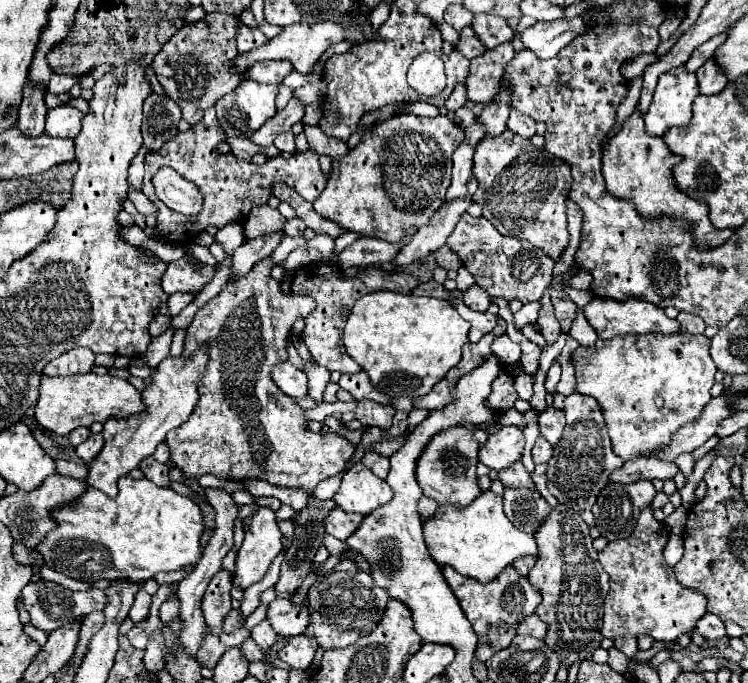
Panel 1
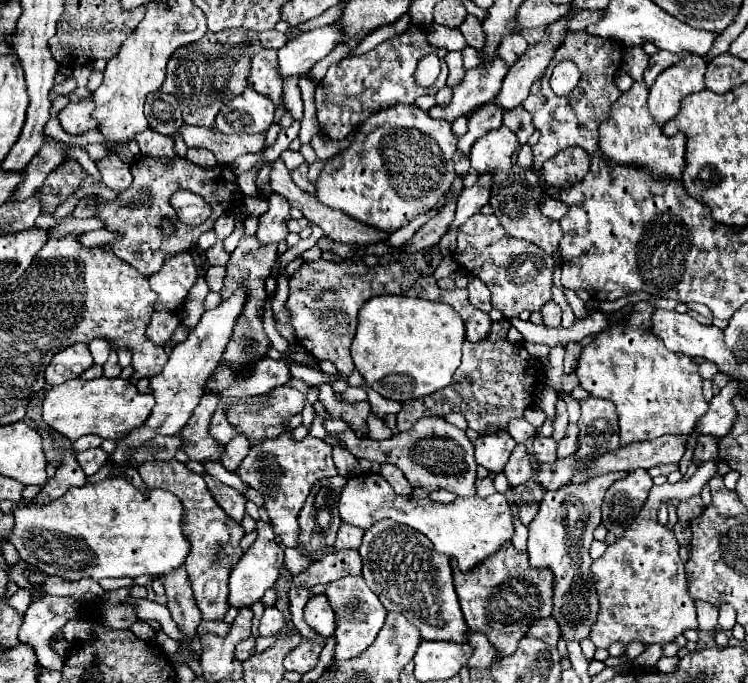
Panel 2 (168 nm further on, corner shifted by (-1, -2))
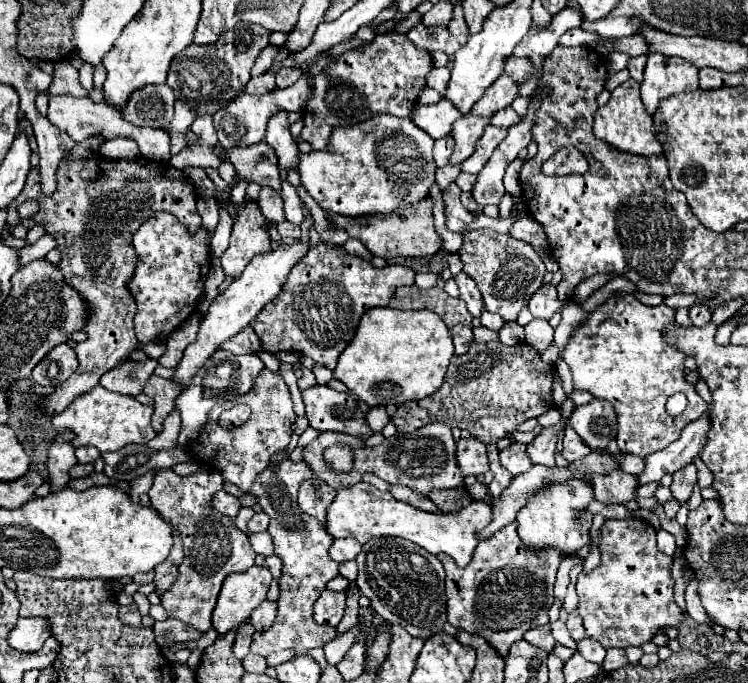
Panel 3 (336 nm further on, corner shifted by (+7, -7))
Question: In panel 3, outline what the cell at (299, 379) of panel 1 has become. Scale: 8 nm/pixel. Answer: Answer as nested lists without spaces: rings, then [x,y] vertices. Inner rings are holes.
[[[217,350],[211,356],[211,362],[207,362],[207,366],[203,366],[203,370],[199,370],[195,382],[191,382],[191,386],[187,390],[183,390],[175,400],[175,406],[181,412],[181,420],[183,420],[181,432],[179,432],[179,444],[185,446],[185,444],[189,444],[191,440],[197,438],[197,434],[203,426],[203,420],[207,418],[207,412],[215,404],[223,404],[223,402],[227,402],[231,398],[237,398],[237,396],[245,394],[247,390],[251,390],[253,378],[261,372],[261,368],[263,368],[263,362],[257,354],[235,356],[231,352]]]

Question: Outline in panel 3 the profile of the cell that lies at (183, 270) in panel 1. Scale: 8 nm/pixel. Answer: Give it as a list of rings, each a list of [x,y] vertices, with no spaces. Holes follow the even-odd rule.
[[[157,212],[153,218],[145,220],[141,224],[141,228],[135,232],[133,248],[137,252],[137,264],[135,264],[135,272],[133,272],[127,288],[137,304],[137,314],[133,318],[137,340],[141,344],[165,342],[197,310],[197,300],[203,294],[207,272],[211,266],[209,232],[205,228],[199,228],[197,234],[191,234],[173,214]]]

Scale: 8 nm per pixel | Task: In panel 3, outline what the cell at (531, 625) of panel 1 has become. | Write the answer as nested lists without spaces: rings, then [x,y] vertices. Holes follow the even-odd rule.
[[[549,624],[531,628],[531,630],[525,634],[525,640],[531,642],[533,646],[545,650],[545,652],[551,652],[553,646],[555,646],[555,638],[551,636],[551,628],[549,628]]]

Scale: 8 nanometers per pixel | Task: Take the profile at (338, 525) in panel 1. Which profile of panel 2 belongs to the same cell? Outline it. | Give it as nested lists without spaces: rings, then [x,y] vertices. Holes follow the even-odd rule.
[[[341,523],[335,547],[337,549],[357,549],[361,545],[361,539],[363,539],[363,529],[347,525],[347,523]]]

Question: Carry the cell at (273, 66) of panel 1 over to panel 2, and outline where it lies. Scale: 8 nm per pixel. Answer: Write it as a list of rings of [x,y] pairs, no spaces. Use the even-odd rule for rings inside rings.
[[[325,25],[321,29],[301,33],[279,49],[277,73],[281,75],[281,79],[309,73],[315,61],[323,59],[339,41],[341,33],[339,29],[335,29],[335,25]]]

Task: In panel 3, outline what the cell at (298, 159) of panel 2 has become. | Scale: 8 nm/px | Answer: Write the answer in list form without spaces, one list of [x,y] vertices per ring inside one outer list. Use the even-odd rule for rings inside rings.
[[[283,182],[281,196],[283,196],[284,212],[287,220],[299,226],[303,222],[303,212],[301,212],[301,198],[299,198],[297,190],[289,182]]]

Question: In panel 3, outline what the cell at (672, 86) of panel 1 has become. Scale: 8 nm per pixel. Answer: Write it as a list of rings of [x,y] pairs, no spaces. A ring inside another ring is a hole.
[[[659,52],[647,54],[647,66],[641,82],[641,100],[649,114],[655,114],[659,102],[677,92],[693,92],[699,88],[699,70],[691,62],[665,56]]]

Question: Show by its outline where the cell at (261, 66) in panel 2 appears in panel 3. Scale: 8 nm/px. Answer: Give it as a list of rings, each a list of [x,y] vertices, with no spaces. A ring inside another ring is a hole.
[[[279,112],[275,118],[271,118],[271,122],[267,126],[265,140],[275,150],[277,158],[279,158],[279,168],[283,168],[283,170],[297,168],[299,148],[297,148],[297,142],[293,140],[293,136],[289,132],[287,112]]]

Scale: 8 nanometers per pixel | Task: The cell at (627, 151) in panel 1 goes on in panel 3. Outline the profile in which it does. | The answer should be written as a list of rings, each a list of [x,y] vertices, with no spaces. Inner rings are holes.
[[[629,78],[627,82],[623,82],[621,86],[617,86],[611,92],[611,98],[605,106],[601,106],[595,114],[593,114],[593,132],[597,138],[605,140],[607,144],[611,144],[613,148],[631,152],[631,154],[639,154],[639,156],[653,156],[653,154],[663,154],[663,146],[659,142],[655,142],[655,124],[653,124],[653,116],[647,114],[641,96],[639,96],[639,82],[635,82],[633,78]]]

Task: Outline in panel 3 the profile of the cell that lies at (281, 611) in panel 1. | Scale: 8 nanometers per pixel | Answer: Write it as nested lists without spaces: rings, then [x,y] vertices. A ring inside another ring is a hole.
[[[325,590],[321,598],[315,602],[315,622],[327,624],[327,626],[337,626],[345,614],[345,592],[331,592]]]

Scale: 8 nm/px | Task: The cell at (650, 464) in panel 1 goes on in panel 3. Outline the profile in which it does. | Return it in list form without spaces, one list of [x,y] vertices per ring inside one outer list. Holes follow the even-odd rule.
[[[581,480],[571,482],[555,482],[555,486],[543,486],[535,498],[527,498],[527,506],[519,510],[517,524],[519,536],[523,538],[527,548],[559,548],[561,552],[579,552],[589,542],[589,528],[593,514],[585,514],[587,504],[593,500],[593,488],[589,488]]]

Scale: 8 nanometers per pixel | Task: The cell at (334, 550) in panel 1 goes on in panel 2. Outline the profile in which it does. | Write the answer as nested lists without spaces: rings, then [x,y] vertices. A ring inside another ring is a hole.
[[[333,549],[319,561],[313,561],[307,571],[295,575],[293,585],[325,585],[345,575],[361,575],[361,557],[357,549]]]

